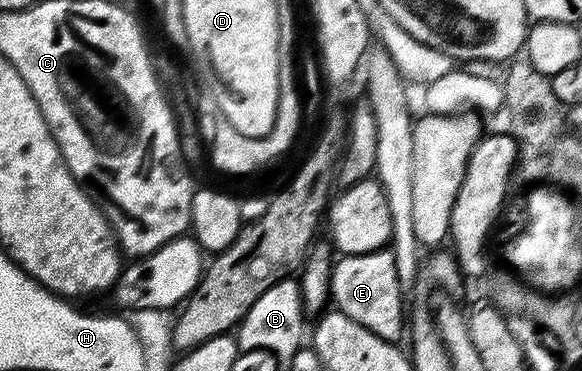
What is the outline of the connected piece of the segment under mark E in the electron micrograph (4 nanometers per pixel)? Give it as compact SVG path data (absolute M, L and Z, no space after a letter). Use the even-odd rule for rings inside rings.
M391 249L371 250L368 254L346 254L337 257L337 262L330 270L330 298L335 309L341 310L350 320L362 324L379 338L395 343L400 328L406 324L406 310L399 284L398 272L395 270L395 256Z

